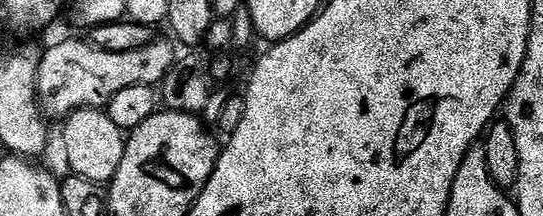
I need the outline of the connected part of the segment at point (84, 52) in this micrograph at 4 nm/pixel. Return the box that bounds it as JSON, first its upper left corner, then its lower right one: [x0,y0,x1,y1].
[37,39,175,121]

